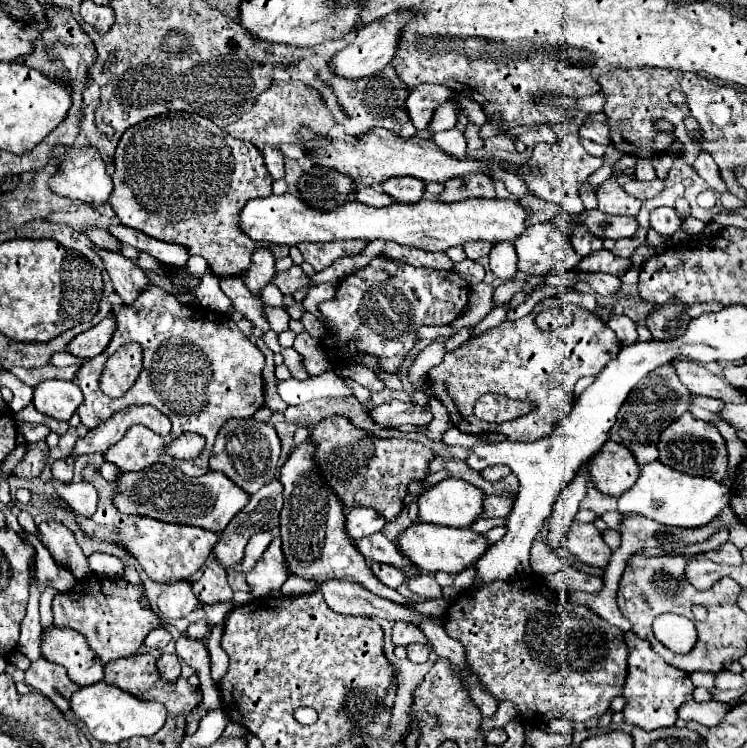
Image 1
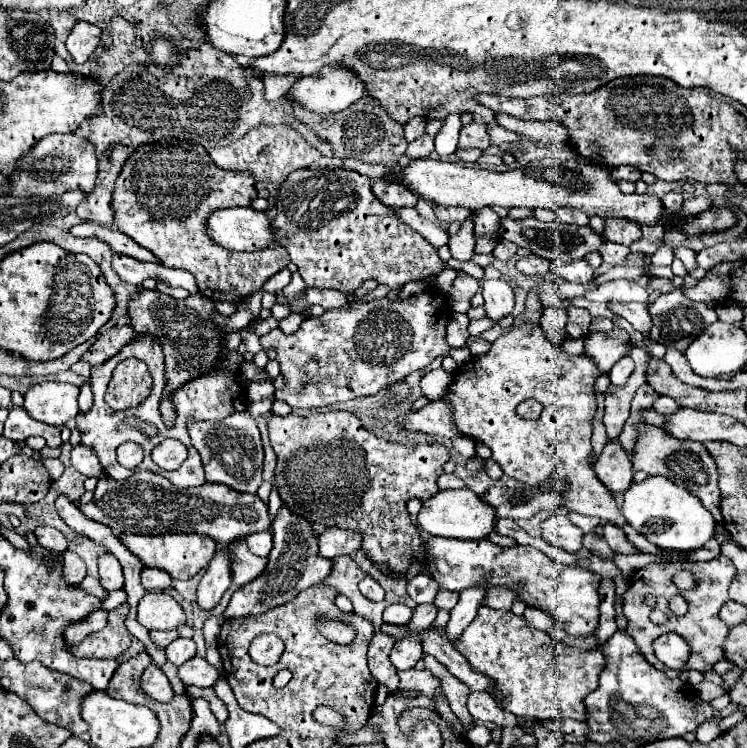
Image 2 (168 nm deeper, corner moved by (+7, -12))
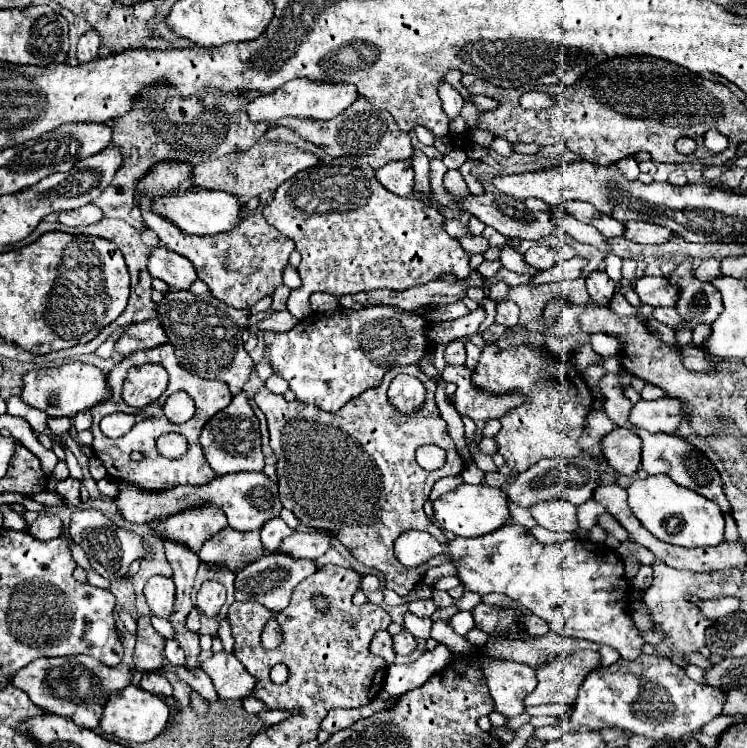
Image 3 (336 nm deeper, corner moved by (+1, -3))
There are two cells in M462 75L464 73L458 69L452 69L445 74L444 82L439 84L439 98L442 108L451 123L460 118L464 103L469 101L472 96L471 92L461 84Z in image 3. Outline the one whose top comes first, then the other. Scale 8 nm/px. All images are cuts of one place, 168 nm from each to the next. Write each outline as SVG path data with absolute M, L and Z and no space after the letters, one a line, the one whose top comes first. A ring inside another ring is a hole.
M452 69L445 74L444 82L451 84L454 89L457 90L460 95L462 95L463 100L469 101L472 94L466 89L466 87L462 86L462 75L464 75L464 73L461 73L461 71L458 69Z
M447 82L439 84L439 98L442 102L443 111L445 111L449 121L454 123L460 118L461 109L463 109L466 100L463 100L462 95Z

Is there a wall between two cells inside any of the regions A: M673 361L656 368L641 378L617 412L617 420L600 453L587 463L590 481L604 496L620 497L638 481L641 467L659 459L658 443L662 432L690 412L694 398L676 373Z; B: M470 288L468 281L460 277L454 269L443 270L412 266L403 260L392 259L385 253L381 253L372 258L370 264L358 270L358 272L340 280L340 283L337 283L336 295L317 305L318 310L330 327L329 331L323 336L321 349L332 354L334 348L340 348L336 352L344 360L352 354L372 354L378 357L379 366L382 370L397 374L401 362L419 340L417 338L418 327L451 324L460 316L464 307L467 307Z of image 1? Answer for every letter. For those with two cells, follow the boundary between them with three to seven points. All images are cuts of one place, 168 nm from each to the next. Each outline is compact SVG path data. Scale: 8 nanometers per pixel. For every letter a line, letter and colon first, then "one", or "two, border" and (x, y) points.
A: two, border (608, 439), (621, 443), (631, 453), (640, 467)
B: one

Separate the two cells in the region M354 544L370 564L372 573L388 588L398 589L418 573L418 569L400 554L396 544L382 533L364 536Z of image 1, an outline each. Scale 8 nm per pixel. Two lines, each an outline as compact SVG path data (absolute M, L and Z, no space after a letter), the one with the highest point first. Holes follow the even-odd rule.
M382 533L364 536L362 539L355 540L354 544L369 564L372 562L390 564L407 571L409 577L413 577L418 573L418 569L400 554L396 544Z
M372 562L370 568L380 583L388 586L388 588L398 589L399 586L409 580L407 571L390 564Z

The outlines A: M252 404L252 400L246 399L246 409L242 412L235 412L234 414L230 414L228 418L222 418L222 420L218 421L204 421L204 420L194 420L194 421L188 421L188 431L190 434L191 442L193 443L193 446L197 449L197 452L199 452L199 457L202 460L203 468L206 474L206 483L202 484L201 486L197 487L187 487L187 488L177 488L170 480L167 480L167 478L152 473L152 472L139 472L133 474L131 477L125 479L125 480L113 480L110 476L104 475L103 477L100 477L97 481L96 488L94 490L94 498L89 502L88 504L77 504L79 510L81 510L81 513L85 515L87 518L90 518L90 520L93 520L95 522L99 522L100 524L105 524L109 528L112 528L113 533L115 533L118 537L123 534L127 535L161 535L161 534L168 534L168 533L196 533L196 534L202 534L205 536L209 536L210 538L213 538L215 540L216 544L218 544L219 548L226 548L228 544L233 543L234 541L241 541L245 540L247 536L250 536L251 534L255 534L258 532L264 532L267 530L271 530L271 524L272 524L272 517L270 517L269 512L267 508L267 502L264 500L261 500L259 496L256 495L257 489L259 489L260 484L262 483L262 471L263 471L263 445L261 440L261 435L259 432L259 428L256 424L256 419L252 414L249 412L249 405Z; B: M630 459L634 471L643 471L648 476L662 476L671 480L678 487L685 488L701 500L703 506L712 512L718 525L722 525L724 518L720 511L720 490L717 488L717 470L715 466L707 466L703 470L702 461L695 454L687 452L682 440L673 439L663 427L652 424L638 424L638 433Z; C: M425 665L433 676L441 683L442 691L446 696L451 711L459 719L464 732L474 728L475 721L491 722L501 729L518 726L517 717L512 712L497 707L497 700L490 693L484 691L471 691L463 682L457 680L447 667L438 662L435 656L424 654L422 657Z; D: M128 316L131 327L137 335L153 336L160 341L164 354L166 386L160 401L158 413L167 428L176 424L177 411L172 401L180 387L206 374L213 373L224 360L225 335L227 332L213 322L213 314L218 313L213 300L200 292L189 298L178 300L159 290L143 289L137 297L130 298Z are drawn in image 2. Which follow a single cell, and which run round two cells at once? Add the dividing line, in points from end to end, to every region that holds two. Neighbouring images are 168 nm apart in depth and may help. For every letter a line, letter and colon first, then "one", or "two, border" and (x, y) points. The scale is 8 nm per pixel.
A: two, border (206, 483), (223, 483), (238, 491), (247, 491), (255, 494)
B: one
C: two, border (472, 691), (466, 697), (465, 706), (473, 717)
D: one

